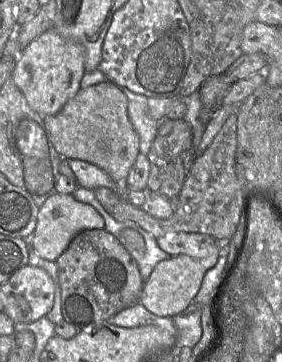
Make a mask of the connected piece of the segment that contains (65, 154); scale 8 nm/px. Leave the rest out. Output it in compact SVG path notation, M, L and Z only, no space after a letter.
M110 80L81 88L55 115L43 117L52 144L64 159L79 159L105 171L116 183L124 183L140 153L139 135L128 115L128 99Z

